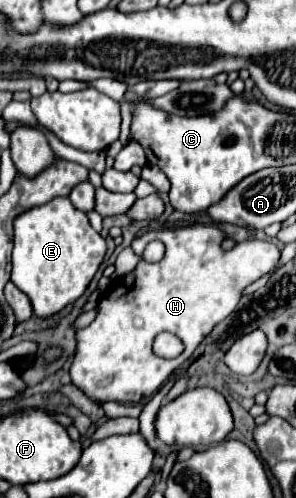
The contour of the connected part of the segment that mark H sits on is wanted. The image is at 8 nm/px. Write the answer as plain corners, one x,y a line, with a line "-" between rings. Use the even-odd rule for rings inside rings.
191,225
191,227
181,227
181,229
147,231
139,237
135,237
131,247
135,249
137,255
141,255
145,245
153,239
161,239
165,243
165,247
167,247
165,257
159,263
139,261
137,267
129,275
117,279
101,295
101,299
97,303
95,321
75,333
77,353
75,353
69,373
71,373
73,385
79,387
93,401
141,403
141,401
153,397
157,393
157,389
161,389
163,383
171,377
171,373
193,355
197,345
211,333
211,329
235,309
235,305
243,297
245,287
251,285
253,281
257,281
263,273
269,273
279,261
279,249
275,245
271,245
269,241
261,241
261,239
243,241
235,249
225,251
223,241
227,239
227,235
219,227
213,227
213,225
-
161,331
169,331
185,343
185,351
179,357
161,359
153,353
153,349
151,349
153,339

